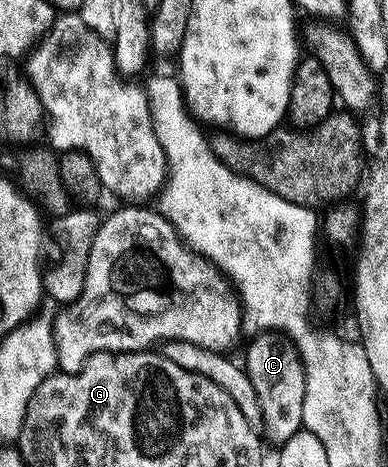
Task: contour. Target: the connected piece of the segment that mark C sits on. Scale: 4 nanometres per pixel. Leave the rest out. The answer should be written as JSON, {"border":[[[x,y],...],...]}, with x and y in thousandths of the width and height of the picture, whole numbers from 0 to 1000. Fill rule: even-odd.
{"border":[[[678,709],[655,719],[639,734],[647,737],[637,743],[631,792],[642,816],[652,816],[652,835],[662,839],[662,867],[673,867],[673,893],[678,895],[673,923],[691,951],[727,953],[735,944],[745,944],[745,936],[755,936],[755,927],[784,921],[786,790],[781,775],[755,739],[755,730],[716,709]]]}

